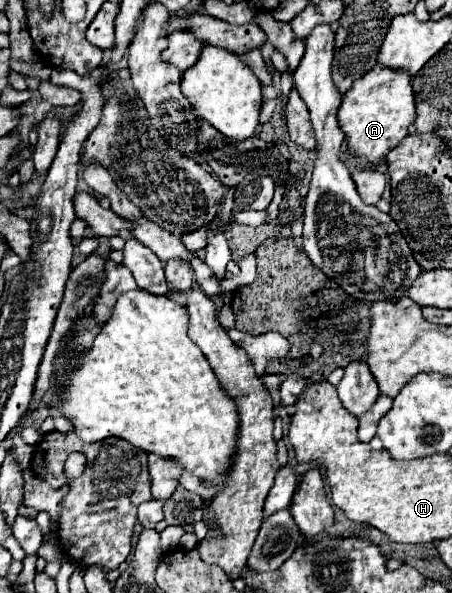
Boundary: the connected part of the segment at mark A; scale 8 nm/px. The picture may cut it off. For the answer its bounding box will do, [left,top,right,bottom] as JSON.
[338,66,414,164]

